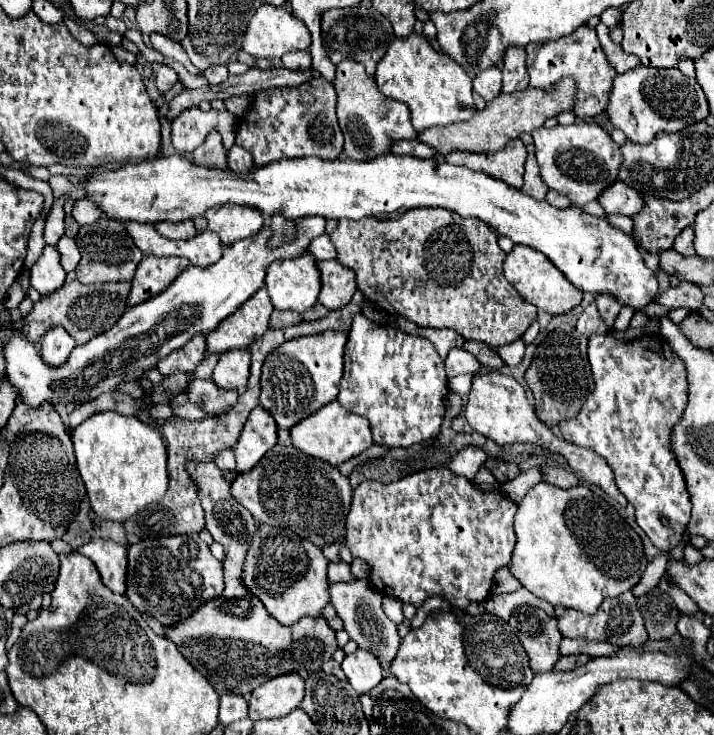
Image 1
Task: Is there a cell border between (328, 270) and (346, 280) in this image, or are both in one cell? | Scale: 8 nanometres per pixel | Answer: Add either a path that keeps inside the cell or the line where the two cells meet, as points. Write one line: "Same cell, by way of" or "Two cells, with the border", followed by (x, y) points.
Same cell, by way of (339, 271)

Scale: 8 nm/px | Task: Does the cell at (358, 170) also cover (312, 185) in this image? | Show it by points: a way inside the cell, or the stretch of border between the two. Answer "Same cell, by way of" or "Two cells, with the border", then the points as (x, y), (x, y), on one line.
Same cell, by way of (314, 185)

